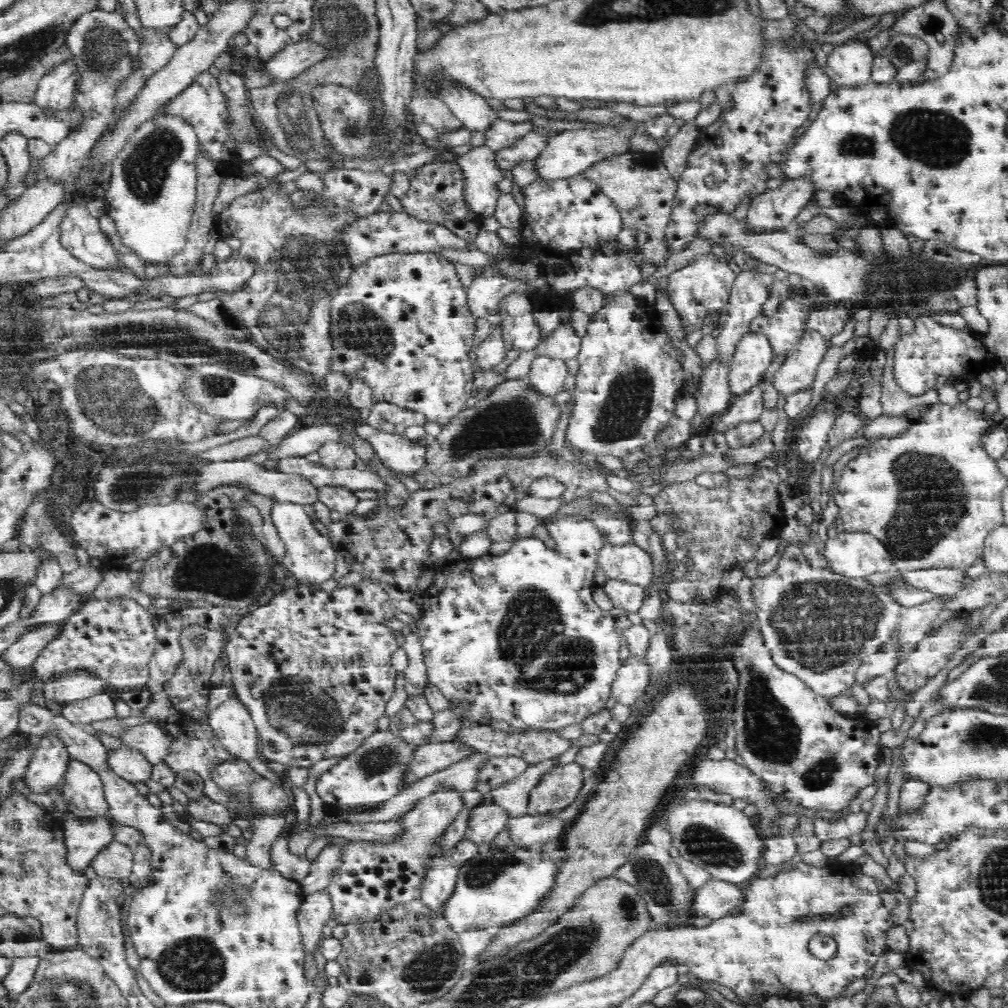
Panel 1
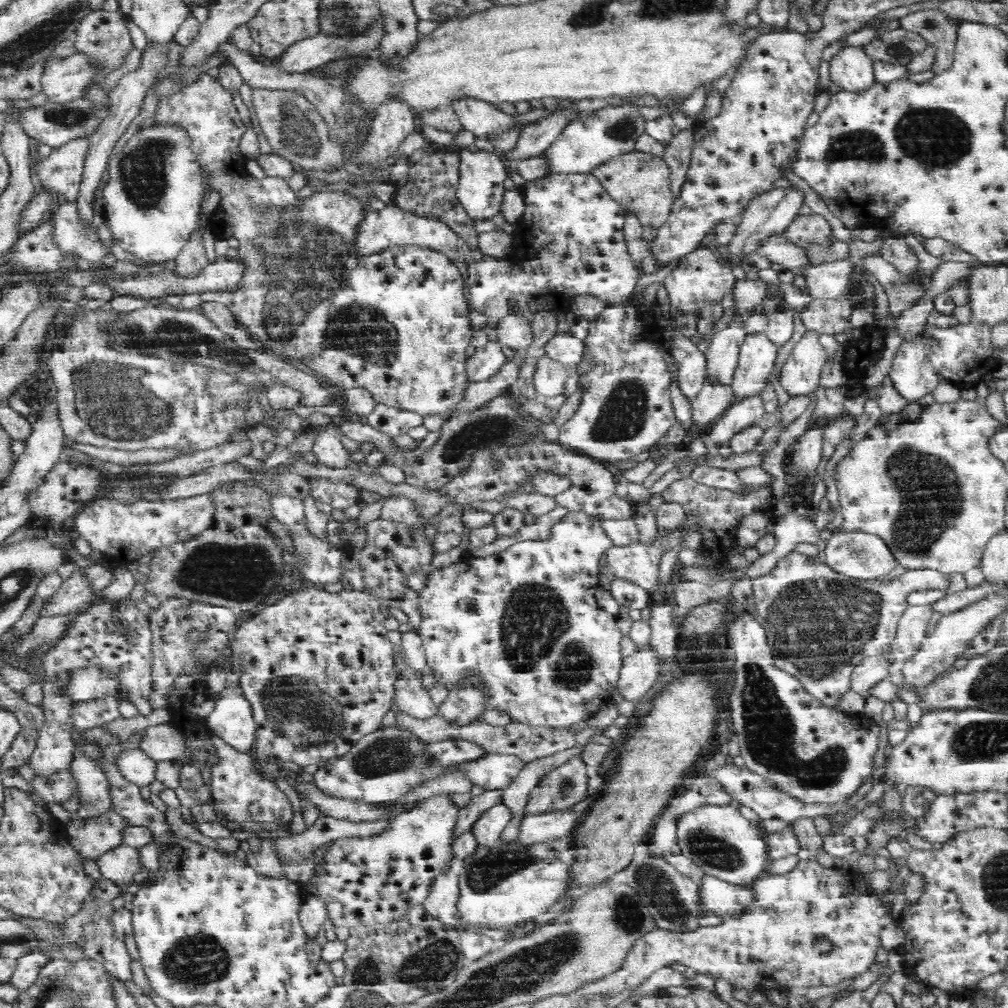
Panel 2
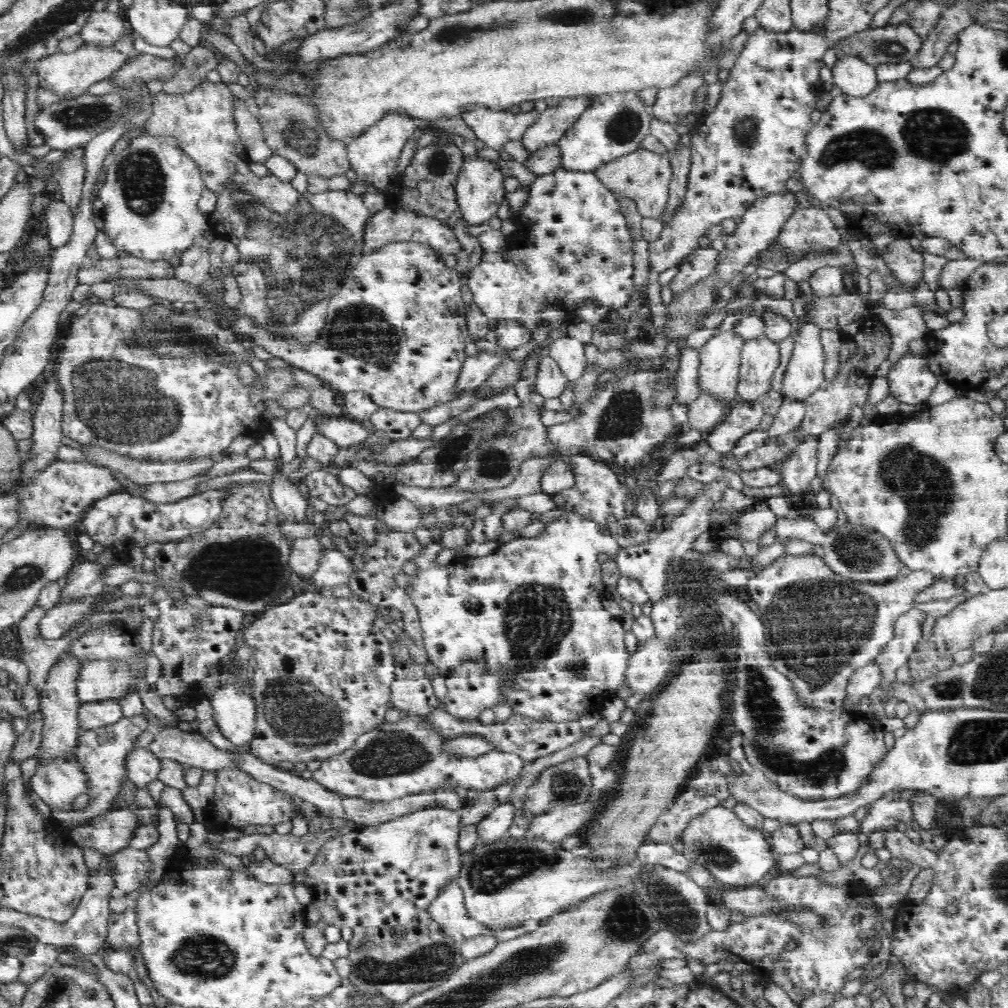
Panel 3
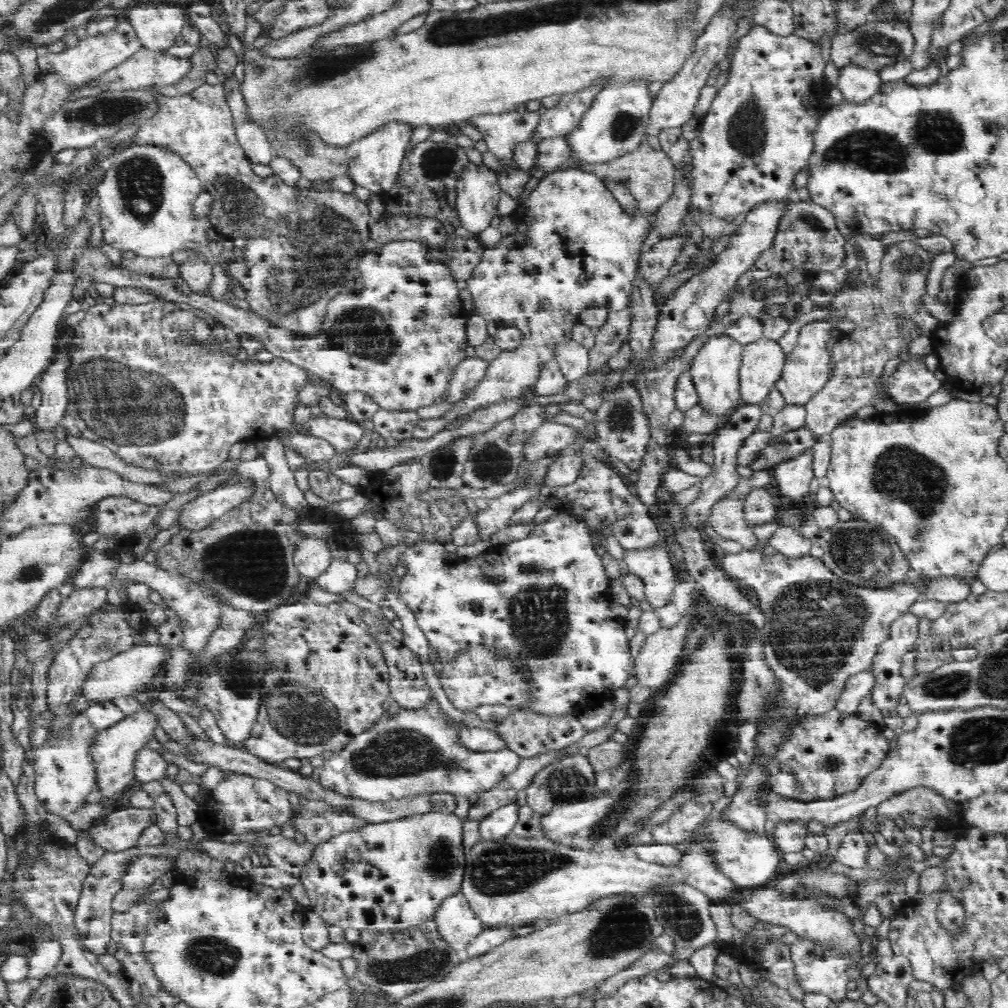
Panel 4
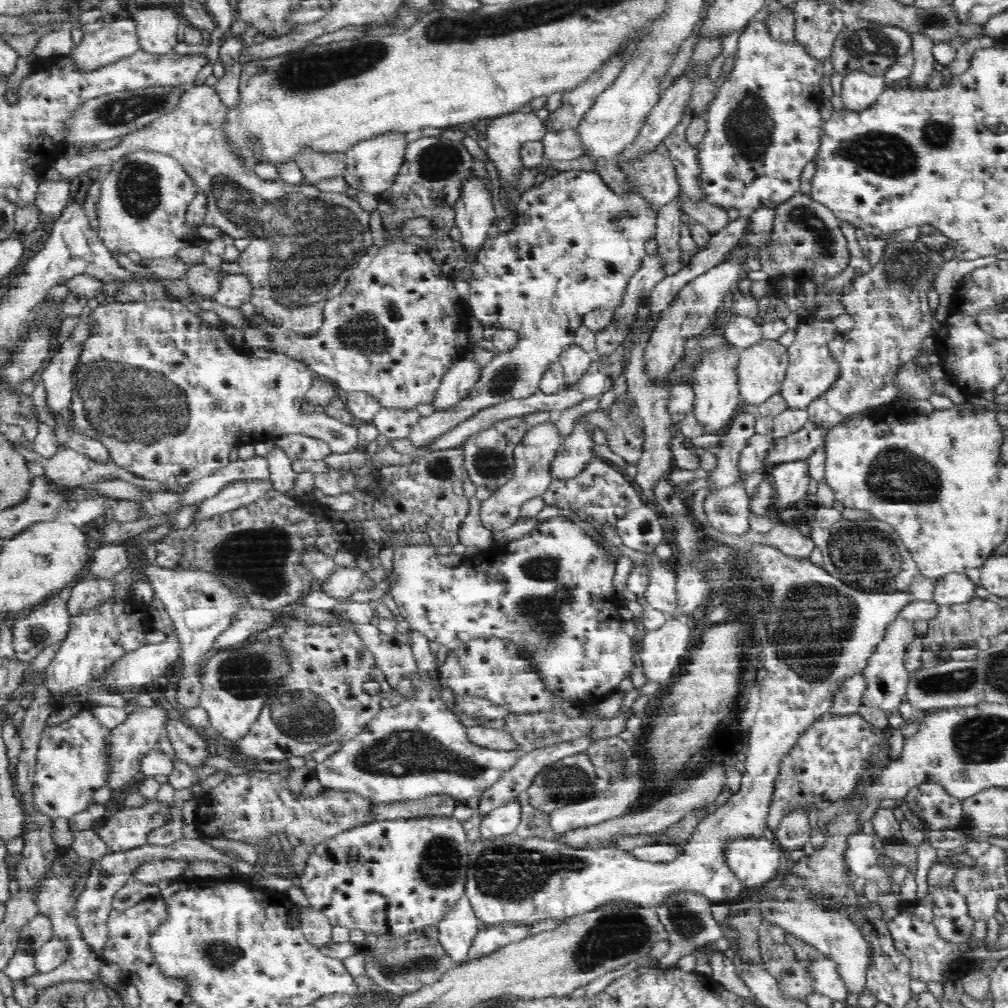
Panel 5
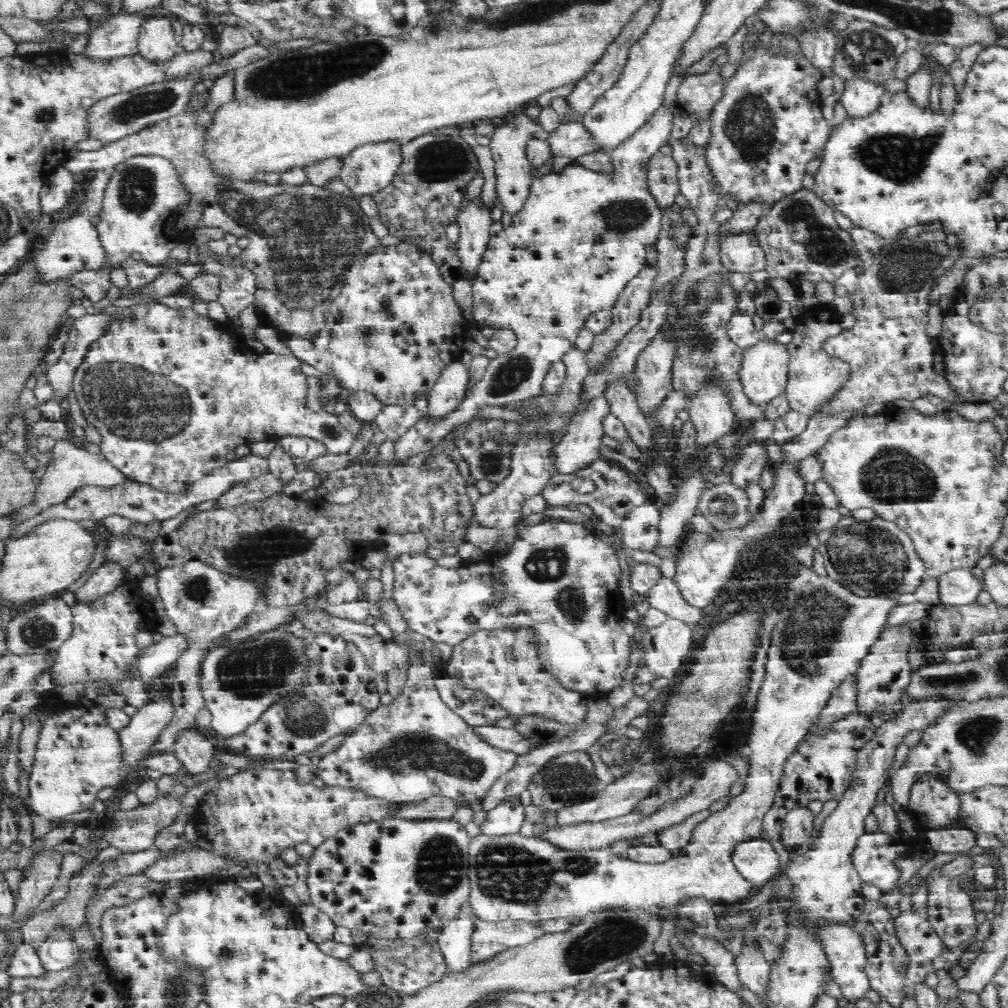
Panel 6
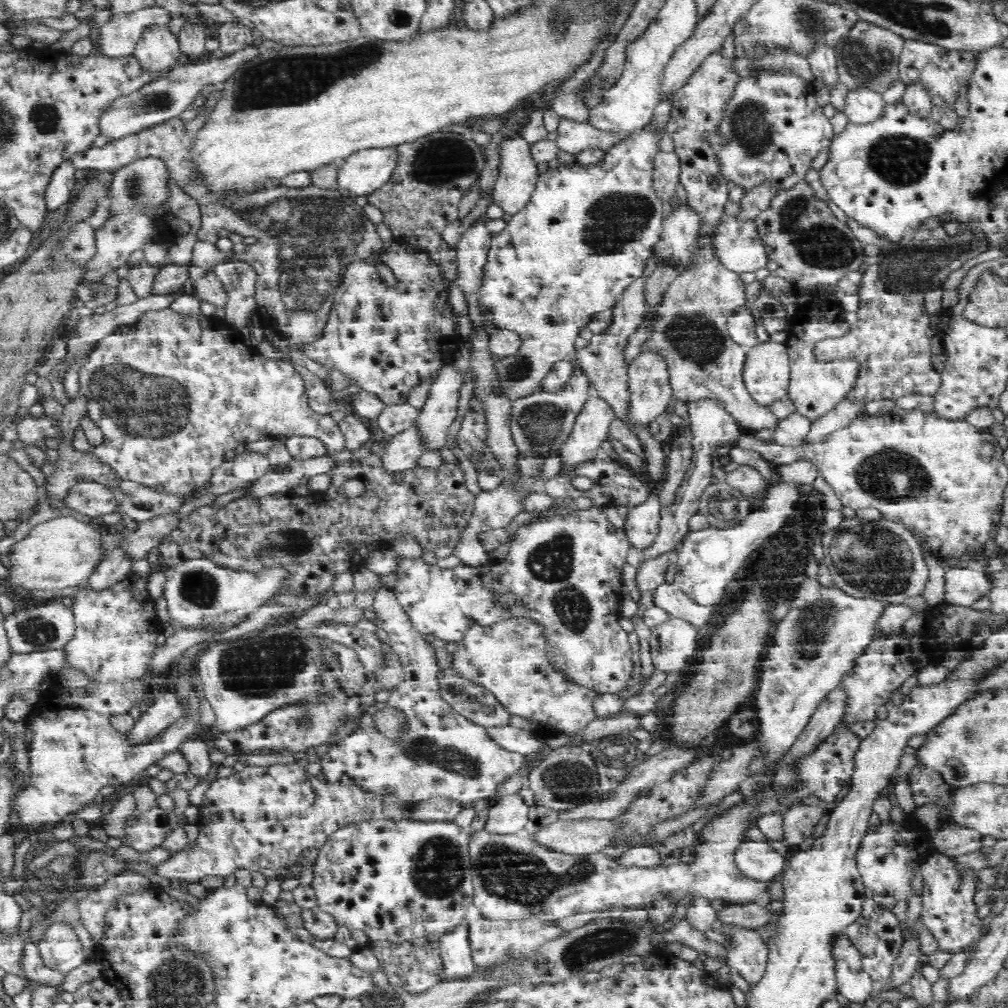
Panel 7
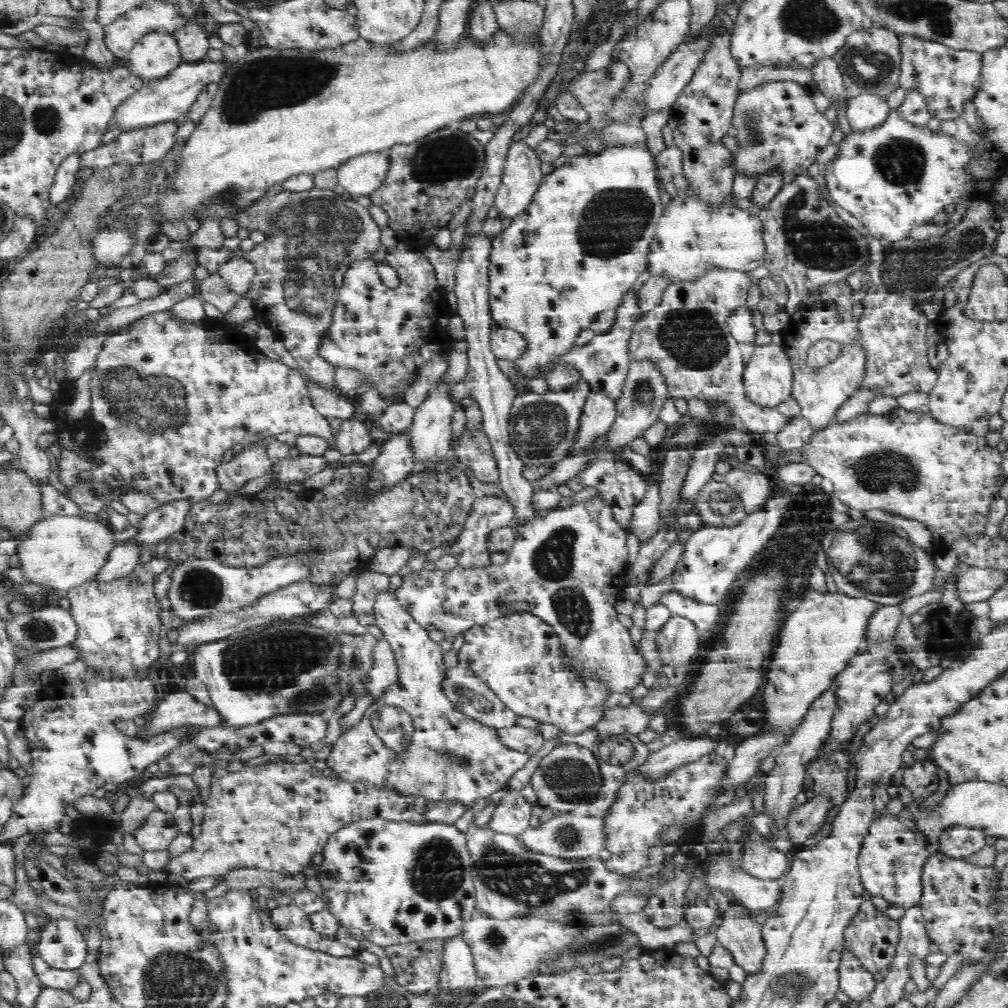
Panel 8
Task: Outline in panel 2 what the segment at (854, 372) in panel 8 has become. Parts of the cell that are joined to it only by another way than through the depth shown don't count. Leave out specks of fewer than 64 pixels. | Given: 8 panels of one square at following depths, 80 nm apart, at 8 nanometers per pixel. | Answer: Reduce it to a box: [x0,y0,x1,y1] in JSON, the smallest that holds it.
[780,330,827,397]

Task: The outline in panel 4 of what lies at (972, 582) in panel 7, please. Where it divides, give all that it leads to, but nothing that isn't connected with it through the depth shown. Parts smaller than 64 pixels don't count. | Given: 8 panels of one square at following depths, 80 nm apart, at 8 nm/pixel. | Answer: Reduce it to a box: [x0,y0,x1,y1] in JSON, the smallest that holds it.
[922,576,971,604]

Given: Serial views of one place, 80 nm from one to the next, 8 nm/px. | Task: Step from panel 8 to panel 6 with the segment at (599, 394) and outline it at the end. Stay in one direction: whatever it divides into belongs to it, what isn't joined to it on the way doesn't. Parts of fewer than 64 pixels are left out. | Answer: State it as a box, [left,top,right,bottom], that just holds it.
[553,394,610,474]

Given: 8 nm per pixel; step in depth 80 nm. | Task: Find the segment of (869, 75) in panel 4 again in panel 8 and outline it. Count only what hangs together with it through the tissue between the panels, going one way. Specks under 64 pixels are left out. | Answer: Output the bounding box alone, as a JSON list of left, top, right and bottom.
[846,94,890,130]

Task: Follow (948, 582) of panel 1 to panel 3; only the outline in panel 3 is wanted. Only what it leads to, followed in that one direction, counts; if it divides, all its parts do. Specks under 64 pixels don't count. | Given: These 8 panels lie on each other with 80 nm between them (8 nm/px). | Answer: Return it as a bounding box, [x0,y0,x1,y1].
[682,547,937,711]

